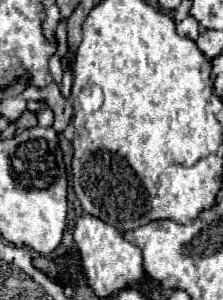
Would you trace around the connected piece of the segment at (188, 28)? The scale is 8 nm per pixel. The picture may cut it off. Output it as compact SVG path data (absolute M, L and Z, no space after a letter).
M187 16L183 22L177 24L177 34L179 36L187 36L191 40L197 40L197 36L199 36L199 24L197 24L197 20L193 20L193 16Z

